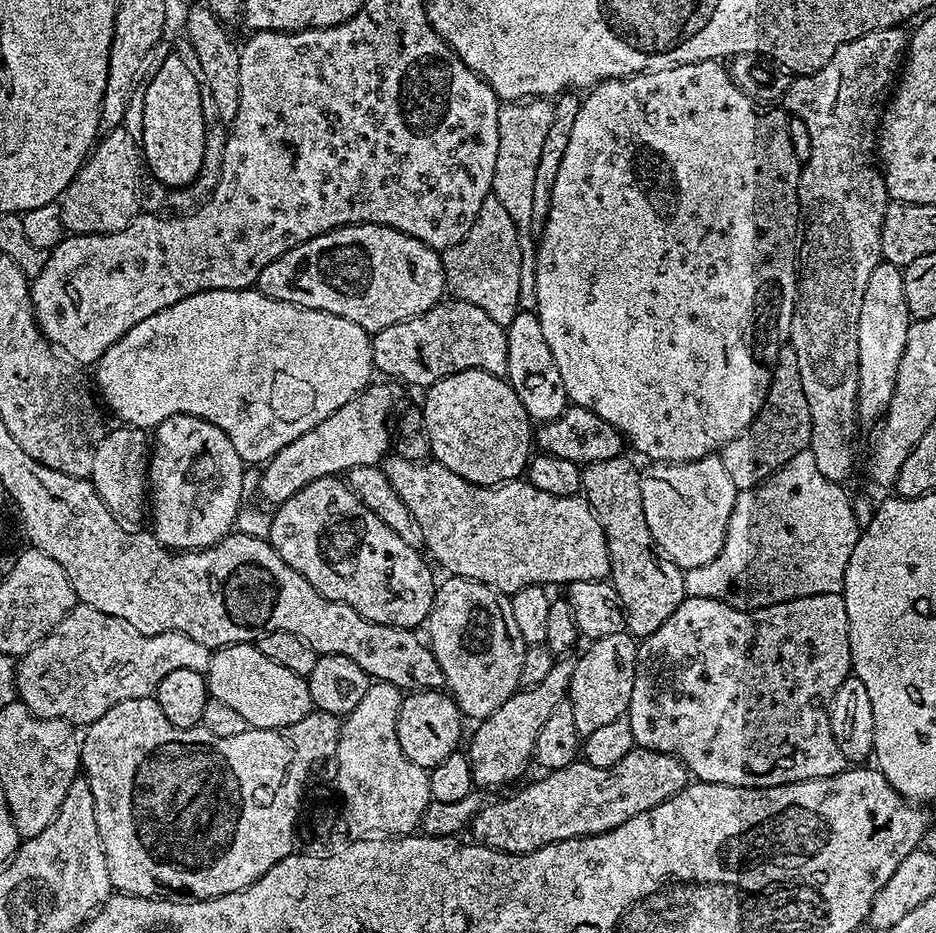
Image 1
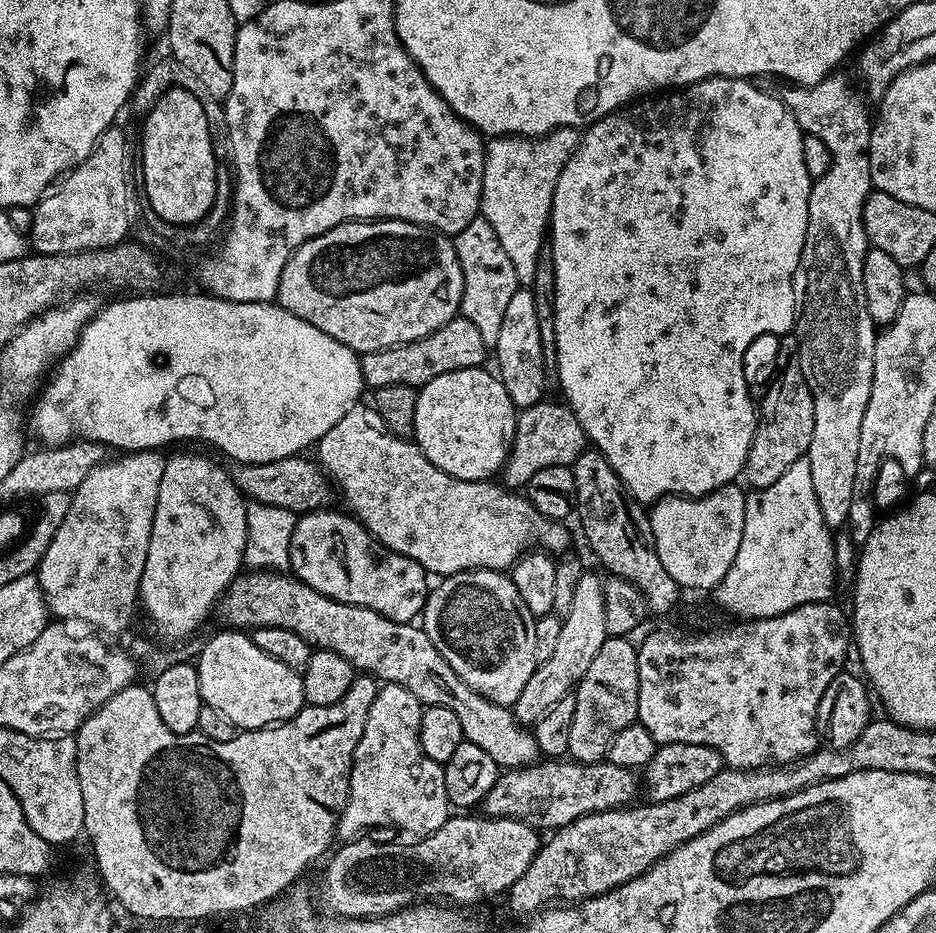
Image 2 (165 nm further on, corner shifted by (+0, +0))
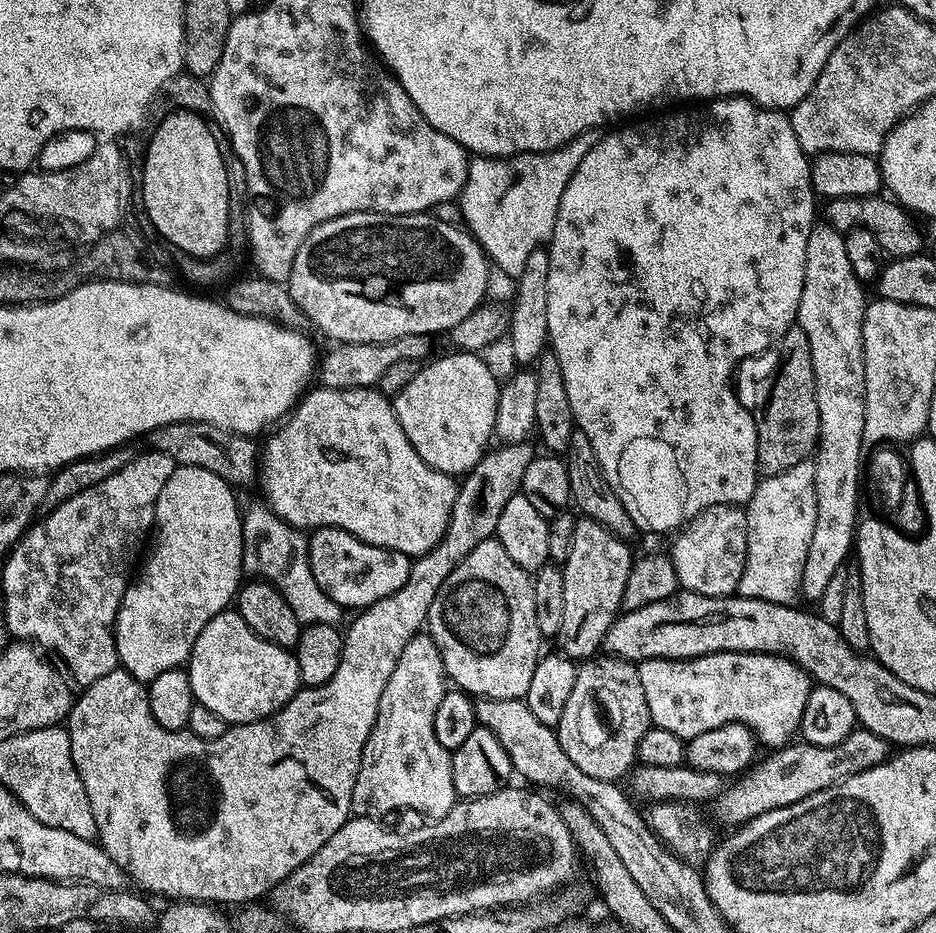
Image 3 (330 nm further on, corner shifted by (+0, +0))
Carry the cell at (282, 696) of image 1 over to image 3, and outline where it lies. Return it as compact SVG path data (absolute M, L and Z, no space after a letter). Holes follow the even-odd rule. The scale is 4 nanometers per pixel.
M209 626L208 629L198 638L198 642L194 646L192 656L188 659L186 665L186 675L188 678L188 685L192 691L193 701L197 705L200 704L209 712L212 716L217 716L220 720L225 720L228 724L248 724L244 726L252 726L257 722L267 721L269 718L276 715L281 708L293 703L294 697L292 696L296 692L296 688L301 687L300 675L296 669L295 659L291 655L283 654L279 649L274 649L270 646L265 646L261 641L257 640L247 628L243 626L237 626L237 628L216 628L217 626Z

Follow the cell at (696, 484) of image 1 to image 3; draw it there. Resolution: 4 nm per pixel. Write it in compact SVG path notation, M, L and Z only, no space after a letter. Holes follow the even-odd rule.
M709 510L699 518L689 520L675 533L670 561L676 575L676 583L696 598L705 596L708 600L720 600L723 596L733 595L737 591L743 576L744 557L747 544L745 529L724 510Z

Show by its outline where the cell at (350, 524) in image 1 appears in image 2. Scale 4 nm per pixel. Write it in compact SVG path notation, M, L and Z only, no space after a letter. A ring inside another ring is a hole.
M309 510L303 513L297 519L293 534L289 538L288 564L296 579L339 604L369 608L386 618L397 620L400 624L415 621L423 613L424 603L428 600L430 591L430 576L424 571L424 567L409 556L389 551L377 542L355 515L343 516L340 512L320 511Z

